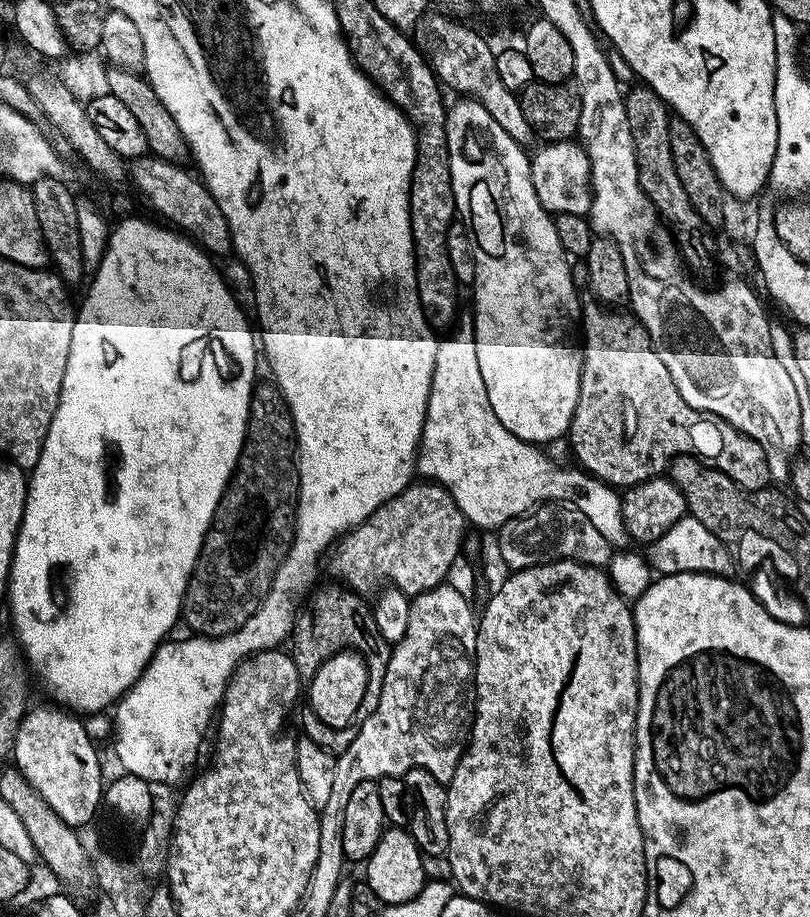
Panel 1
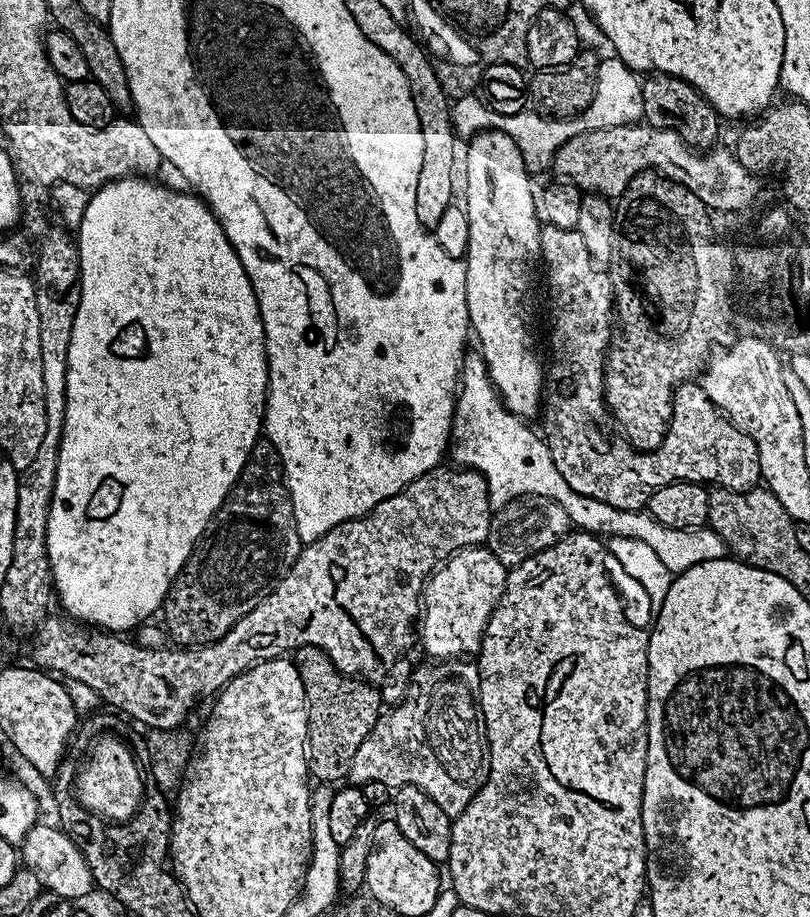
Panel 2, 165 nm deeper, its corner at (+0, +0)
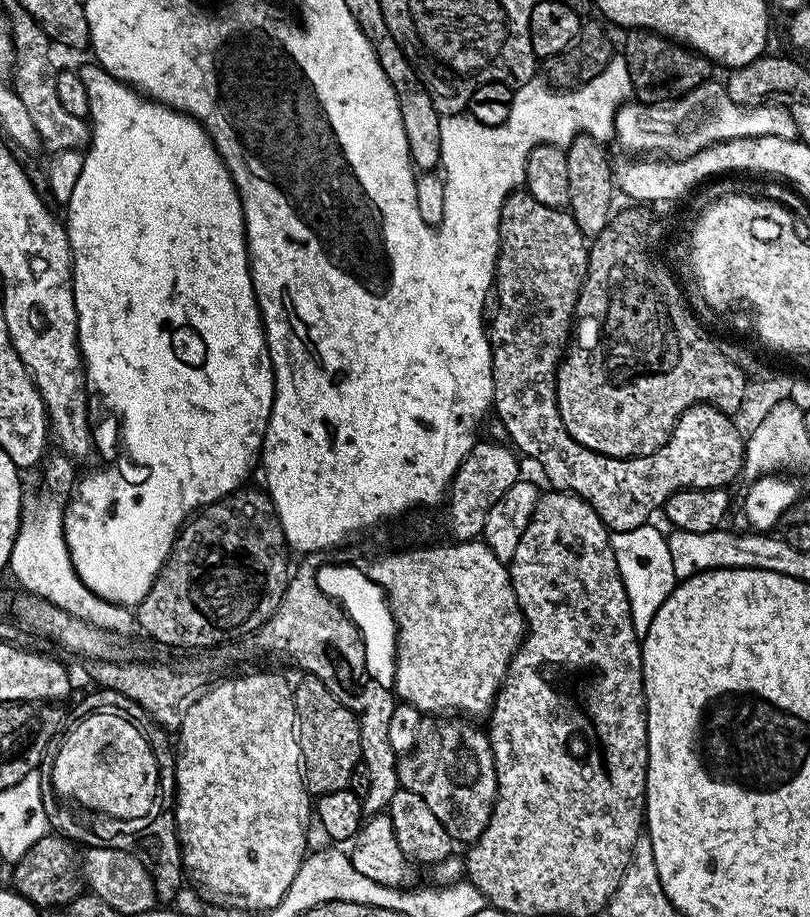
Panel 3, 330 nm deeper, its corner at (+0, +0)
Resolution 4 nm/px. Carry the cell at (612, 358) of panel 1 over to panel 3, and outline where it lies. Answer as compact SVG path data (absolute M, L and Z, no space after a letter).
M517 190L511 196L504 199L504 205L500 211L500 253L496 259L496 275L494 277L494 304L496 300L496 313L491 313L490 327L487 329L488 342L492 346L492 403L494 405L494 416L500 419L500 424L508 434L511 447L517 453L529 456L530 459L536 460L538 467L544 471L544 476L549 480L551 487L558 492L573 492L576 496L581 496L588 505L595 510L598 518L612 532L634 530L635 527L649 523L653 518L652 512L659 513L663 509L666 494L680 491L682 488L723 488L731 485L731 480L741 475L744 458L744 441L735 429L729 413L718 410L713 404L695 404L680 415L670 438L661 446L657 452L649 456L633 456L626 460L619 460L613 456L603 456L570 438L566 426L562 426L562 418L558 414L556 405L556 372L560 369L560 361L566 355L566 349L570 343L570 337L574 331L574 317L576 314L576 303L580 297L580 291L584 285L584 279L588 273L588 249L589 241L586 239L583 230L576 225L572 213L559 208L542 206L533 196L529 196L527 191Z

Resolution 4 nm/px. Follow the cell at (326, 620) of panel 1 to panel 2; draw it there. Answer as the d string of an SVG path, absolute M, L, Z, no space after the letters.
M314 646L296 649L294 663L298 678L302 678L302 690L308 707L306 755L311 779L316 782L343 781L358 746L366 742L370 730L374 730L382 714L379 687L355 676L345 676L334 666L334 662L330 662L328 655Z

